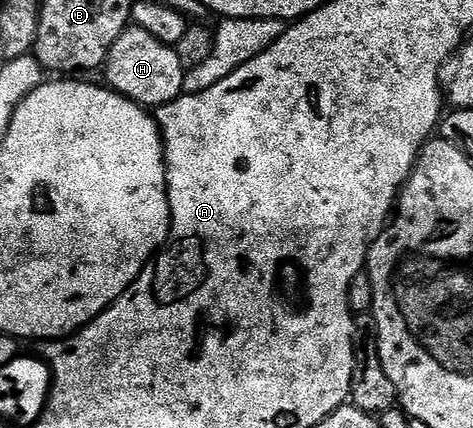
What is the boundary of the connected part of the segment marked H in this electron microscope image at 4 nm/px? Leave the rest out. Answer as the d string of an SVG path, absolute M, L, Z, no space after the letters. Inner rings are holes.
M134 24L115 39L103 66L108 88L142 107L160 107L182 96L186 92L186 72L174 46L159 43L155 35Z

